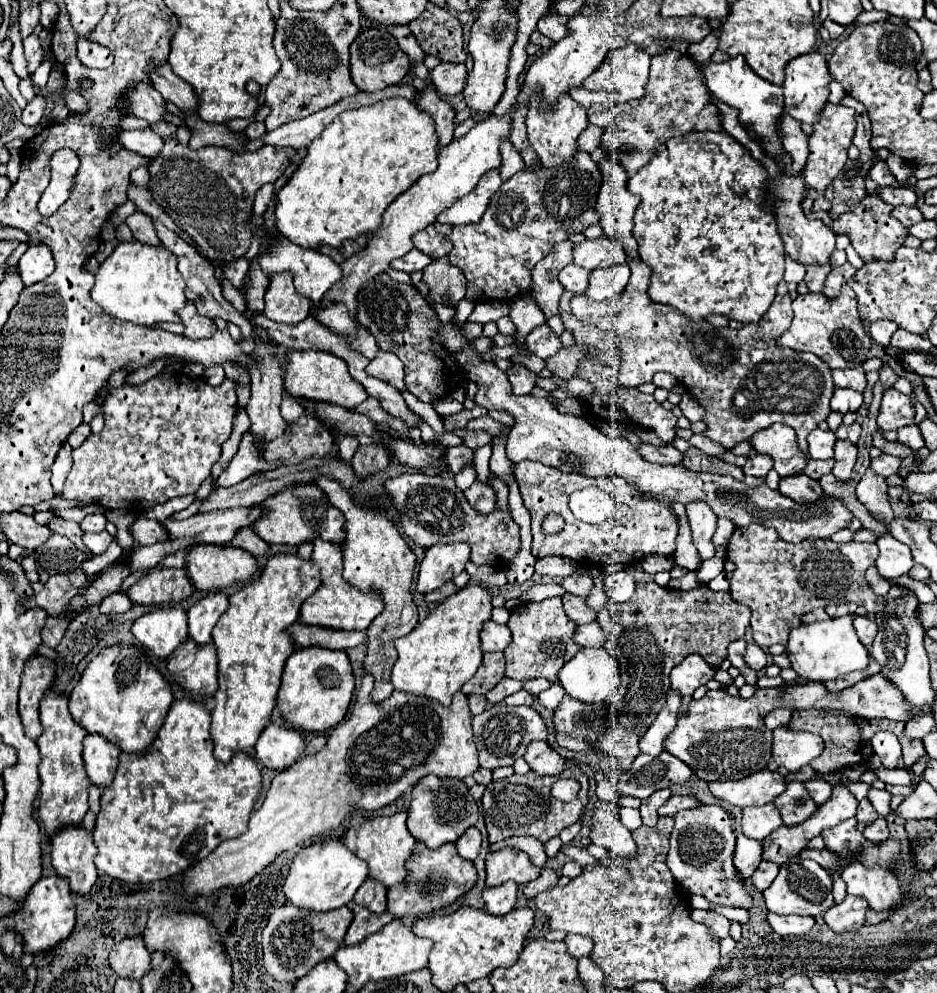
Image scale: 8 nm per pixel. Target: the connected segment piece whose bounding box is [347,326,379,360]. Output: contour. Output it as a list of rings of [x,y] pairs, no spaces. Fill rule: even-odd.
[[[359,326],[359,336],[355,338],[355,340],[347,340],[355,350],[359,350],[363,356],[367,356],[369,360],[373,360],[373,356],[377,356],[377,352],[379,352],[379,344],[377,344],[377,340],[363,328],[363,326]]]

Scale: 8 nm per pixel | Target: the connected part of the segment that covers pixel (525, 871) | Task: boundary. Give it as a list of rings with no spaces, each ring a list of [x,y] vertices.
[[[501,848],[487,854],[487,886],[499,886],[507,880],[517,884],[527,884],[539,876],[537,868],[529,856],[517,848]]]

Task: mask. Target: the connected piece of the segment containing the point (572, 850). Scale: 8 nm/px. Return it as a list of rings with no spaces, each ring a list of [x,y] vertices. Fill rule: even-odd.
[[[563,844],[561,852],[563,852],[565,856],[569,856],[573,862],[581,864],[581,866],[595,864],[595,858],[593,858],[591,854],[587,854],[587,850],[583,850],[583,848],[579,848],[579,846],[565,846],[565,844]]]

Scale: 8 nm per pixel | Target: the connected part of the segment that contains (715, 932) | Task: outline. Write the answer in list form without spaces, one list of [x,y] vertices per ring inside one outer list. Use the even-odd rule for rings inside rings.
[[[693,910],[693,920],[695,922],[701,922],[709,928],[711,936],[715,936],[717,940],[725,938],[729,934],[729,920],[721,914],[715,914],[715,912],[703,912],[703,910]]]

